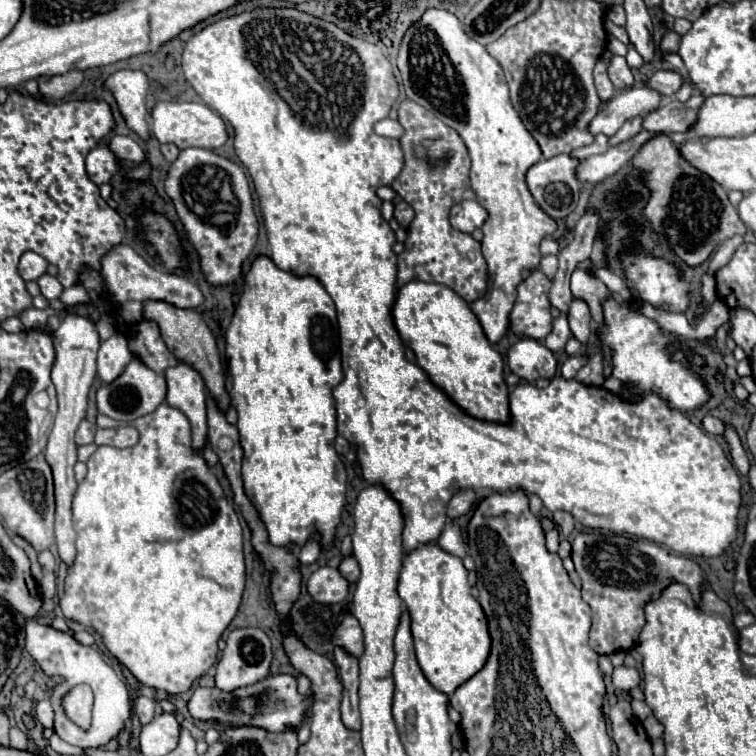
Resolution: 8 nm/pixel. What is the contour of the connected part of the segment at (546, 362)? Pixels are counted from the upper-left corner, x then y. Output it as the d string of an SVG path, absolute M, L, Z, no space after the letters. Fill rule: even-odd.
M520 339L508 351L508 367L520 379L534 383L540 377L552 379L556 373L554 353L536 339Z

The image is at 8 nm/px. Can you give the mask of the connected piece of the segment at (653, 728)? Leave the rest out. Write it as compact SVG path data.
M650 715L642 725L644 725L644 729L646 729L646 733L648 733L650 741L660 739L660 737L662 737L662 733L664 733L664 727L656 721L656 717L654 717L654 715Z

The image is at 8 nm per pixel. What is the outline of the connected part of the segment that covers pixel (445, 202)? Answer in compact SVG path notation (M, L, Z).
M410 99L400 103L398 121L404 127L404 135L400 137L400 145L404 149L404 169L392 183L392 189L416 211L404 243L406 249L398 255L398 287L420 279L428 283L442 283L454 289L468 303L476 301L486 293L488 285L488 269L480 243L470 235L452 229L448 221L450 207L454 203L474 199L474 191L468 187L470 157L466 145L454 129Z

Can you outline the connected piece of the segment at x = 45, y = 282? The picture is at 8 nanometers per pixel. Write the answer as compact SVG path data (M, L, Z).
M44 273L44 275L38 279L38 285L40 285L40 289L42 289L42 295L44 295L48 301L58 299L60 293L62 293L62 289L64 289L64 287L60 285L60 281L58 281L56 277L48 275L48 273Z

